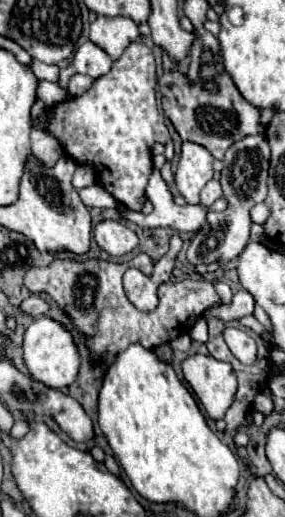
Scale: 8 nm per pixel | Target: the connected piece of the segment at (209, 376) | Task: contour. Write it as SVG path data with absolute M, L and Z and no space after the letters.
M191 355L181 363L183 377L205 407L207 415L217 421L223 419L233 403L237 391L237 377L229 363L207 355Z

